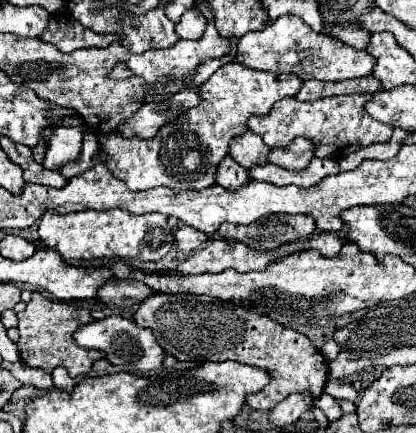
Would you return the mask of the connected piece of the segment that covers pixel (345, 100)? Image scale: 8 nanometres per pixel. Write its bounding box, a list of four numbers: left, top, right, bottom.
[247,92,393,160]

